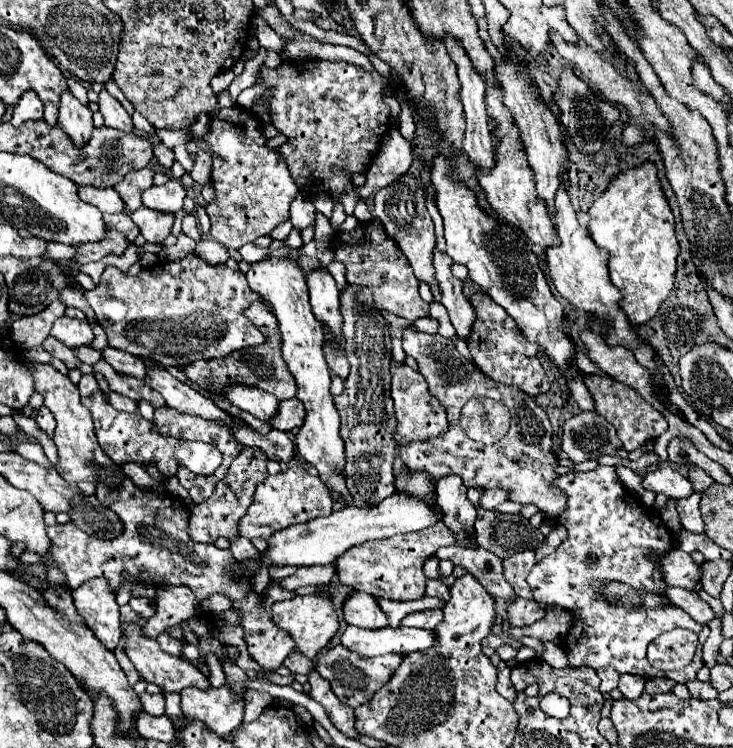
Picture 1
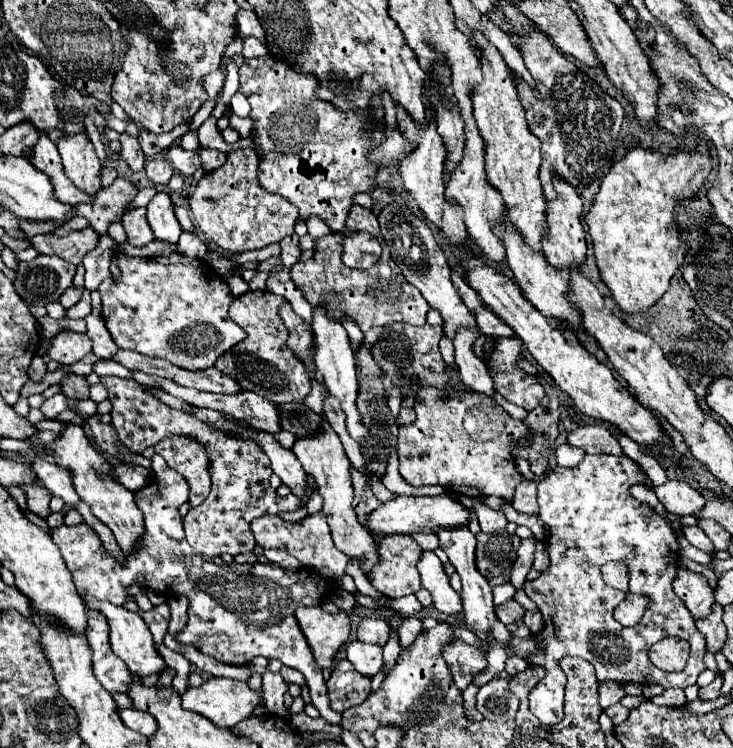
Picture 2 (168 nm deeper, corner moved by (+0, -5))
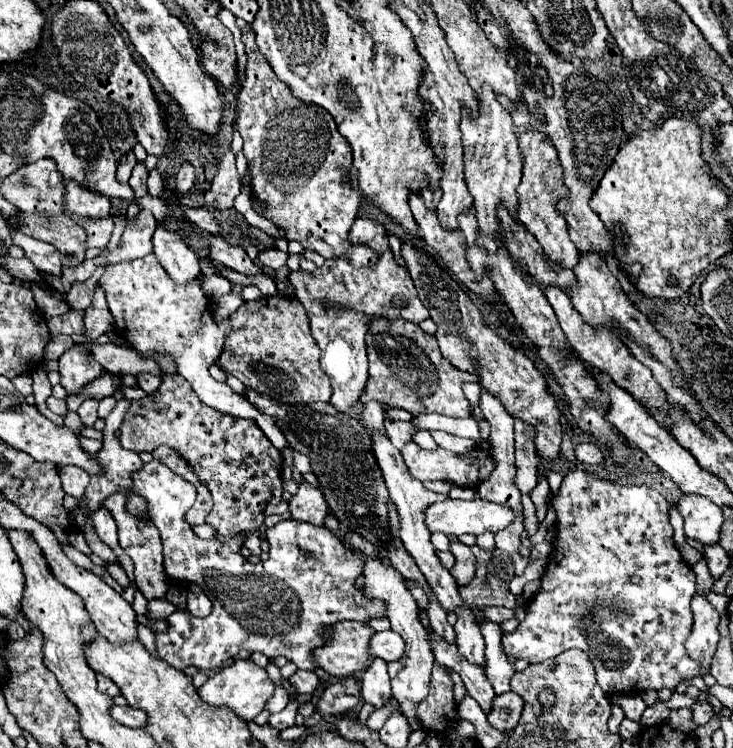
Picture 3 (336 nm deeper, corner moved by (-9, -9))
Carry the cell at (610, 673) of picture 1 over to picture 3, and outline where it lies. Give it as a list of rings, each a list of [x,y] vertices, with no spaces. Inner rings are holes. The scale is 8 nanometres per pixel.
[[[626,692],[614,694],[614,696],[612,696],[612,702],[620,704],[620,706],[624,708],[626,718],[630,718],[630,720],[634,720],[634,722],[640,724],[642,712],[646,710],[646,704],[644,704],[644,700],[642,700],[638,694],[626,694]]]

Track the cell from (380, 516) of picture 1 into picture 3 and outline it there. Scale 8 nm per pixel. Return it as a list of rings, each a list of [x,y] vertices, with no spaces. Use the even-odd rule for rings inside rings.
[[[444,500],[426,510],[426,526],[432,532],[452,536],[484,534],[504,530],[514,522],[514,512],[508,506],[488,500]]]

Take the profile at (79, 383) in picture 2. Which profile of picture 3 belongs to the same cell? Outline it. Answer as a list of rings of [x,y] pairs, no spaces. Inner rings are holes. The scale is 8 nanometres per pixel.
[[[88,398],[88,400],[78,408],[78,414],[80,414],[82,422],[96,422],[96,420],[98,420],[96,408],[98,408],[98,400]]]

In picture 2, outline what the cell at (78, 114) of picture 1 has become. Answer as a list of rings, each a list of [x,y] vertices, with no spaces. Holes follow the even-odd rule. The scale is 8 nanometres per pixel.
[[[83,132],[63,136],[57,140],[57,148],[63,158],[63,170],[73,184],[89,194],[97,194],[101,188],[101,180],[97,178],[101,164],[89,138]]]

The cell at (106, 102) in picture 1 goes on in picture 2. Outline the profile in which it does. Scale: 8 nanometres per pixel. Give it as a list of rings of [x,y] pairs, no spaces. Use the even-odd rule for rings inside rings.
[[[121,134],[119,136],[119,142],[121,142],[121,158],[129,164],[129,168],[135,170],[135,172],[143,170],[145,154],[143,154],[137,138],[135,136],[129,136],[129,134]]]

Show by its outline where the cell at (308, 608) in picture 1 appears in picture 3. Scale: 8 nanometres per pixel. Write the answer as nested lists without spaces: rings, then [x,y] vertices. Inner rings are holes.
[[[340,622],[334,626],[330,642],[320,650],[312,650],[312,662],[330,676],[350,678],[366,668],[372,634],[374,628],[366,622]]]

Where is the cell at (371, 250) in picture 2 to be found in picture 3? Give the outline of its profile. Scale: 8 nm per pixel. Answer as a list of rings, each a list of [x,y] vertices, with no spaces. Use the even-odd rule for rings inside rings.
[[[250,26],[242,30],[242,42],[248,64],[246,82],[242,84],[238,94],[236,128],[244,140],[242,152],[248,160],[248,170],[252,176],[252,208],[260,216],[268,218],[286,240],[296,240],[306,250],[312,250],[322,258],[338,258],[342,254],[350,254],[350,260],[356,266],[366,266],[366,262],[374,262],[374,254],[370,254],[366,246],[354,246],[354,250],[346,246],[346,234],[356,220],[358,204],[362,200],[358,190],[354,190],[350,182],[346,182],[346,170],[350,170],[350,144],[346,142],[346,138],[342,138],[342,134],[338,134],[336,122],[326,110],[314,104],[298,102],[290,94],[290,86],[286,86],[274,74],[274,70],[270,70],[270,64],[258,54],[258,46],[254,46],[254,32]]]

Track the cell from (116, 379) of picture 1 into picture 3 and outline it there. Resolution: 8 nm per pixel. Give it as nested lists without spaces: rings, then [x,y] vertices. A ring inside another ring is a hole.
[[[164,376],[162,386],[142,400],[136,400],[130,404],[130,410],[124,416],[124,422],[120,426],[120,444],[126,450],[134,452],[150,452],[158,448],[160,444],[170,446],[176,450],[186,464],[194,470],[198,480],[210,490],[214,508],[206,518],[206,524],[214,526],[218,530],[220,540],[236,538],[238,532],[256,532],[258,526],[264,524],[264,518],[270,514],[282,514],[288,512],[288,502],[282,498],[282,454],[272,446],[272,442],[262,434],[262,430],[256,426],[254,420],[236,418],[230,414],[222,414],[210,406],[206,406],[198,394],[192,390],[190,382],[186,382],[182,376]]]

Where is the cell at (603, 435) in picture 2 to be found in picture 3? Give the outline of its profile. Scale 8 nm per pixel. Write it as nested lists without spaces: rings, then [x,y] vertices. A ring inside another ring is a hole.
[[[580,444],[576,448],[574,456],[582,464],[600,464],[602,462],[602,452],[598,450],[596,444]]]

